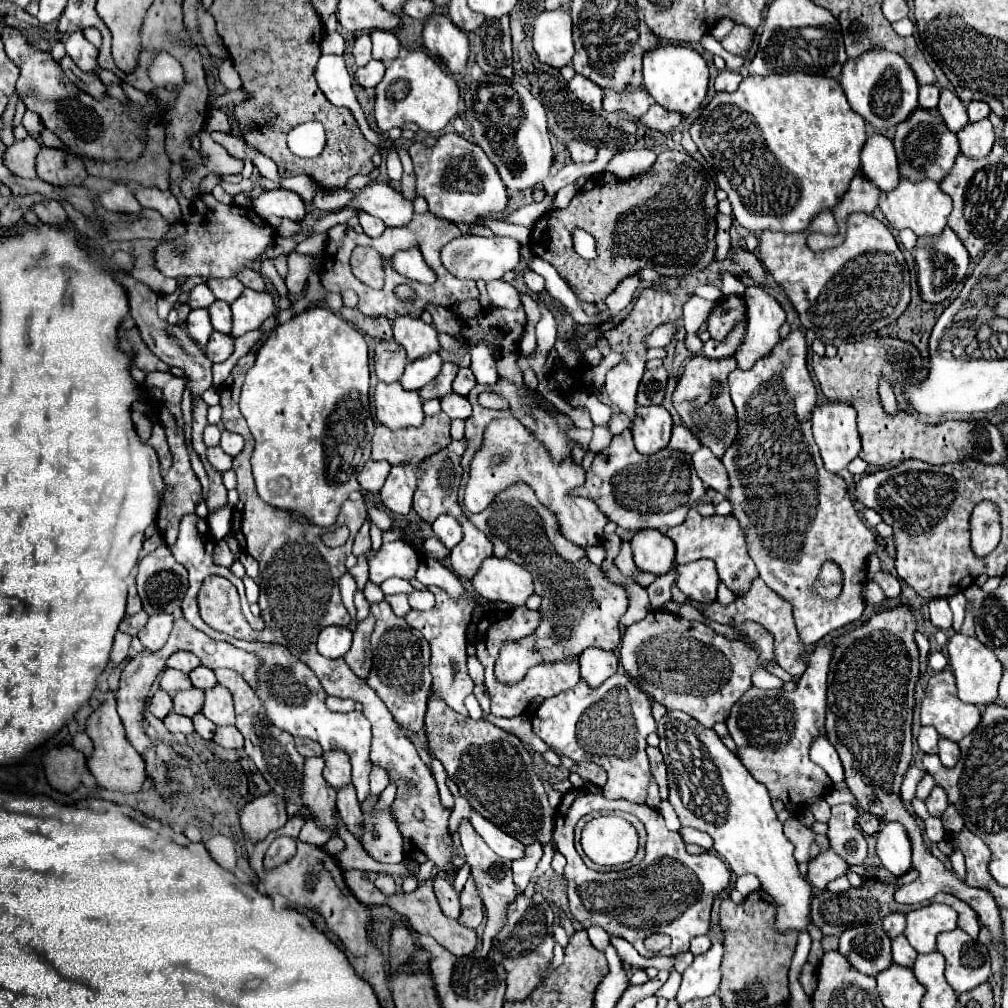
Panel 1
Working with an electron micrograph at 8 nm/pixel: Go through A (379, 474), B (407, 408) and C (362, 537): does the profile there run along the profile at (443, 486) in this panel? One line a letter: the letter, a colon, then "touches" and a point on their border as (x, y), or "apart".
A: apart
B: apart
C: apart

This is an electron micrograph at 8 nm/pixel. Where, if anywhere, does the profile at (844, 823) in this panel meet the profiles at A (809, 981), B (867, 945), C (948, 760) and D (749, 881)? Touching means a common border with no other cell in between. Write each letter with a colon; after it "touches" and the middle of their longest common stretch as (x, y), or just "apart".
A: apart
B: apart
C: apart
D: apart

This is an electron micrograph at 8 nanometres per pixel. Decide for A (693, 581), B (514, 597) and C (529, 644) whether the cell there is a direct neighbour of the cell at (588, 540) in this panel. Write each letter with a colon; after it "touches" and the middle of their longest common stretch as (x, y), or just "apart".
A: apart
B: apart
C: touches (557, 523)

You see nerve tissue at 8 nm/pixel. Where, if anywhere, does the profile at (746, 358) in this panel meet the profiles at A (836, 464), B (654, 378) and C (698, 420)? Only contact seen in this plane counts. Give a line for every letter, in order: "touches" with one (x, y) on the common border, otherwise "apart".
A: apart
B: apart
C: touches (735, 362)

